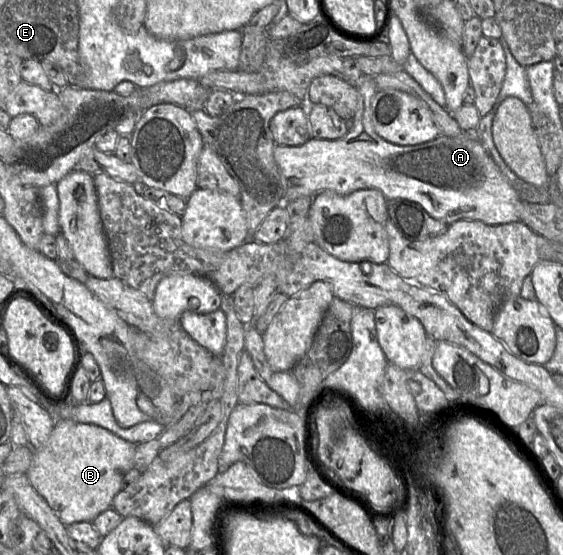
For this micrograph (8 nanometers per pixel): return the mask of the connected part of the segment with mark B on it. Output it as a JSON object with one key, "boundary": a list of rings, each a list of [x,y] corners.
{"boundary":[[[56,420],[45,444],[39,449],[33,449],[27,476],[34,489],[66,526],[75,522],[92,522],[100,513],[112,507],[114,497],[126,486],[124,475],[135,468],[135,449],[135,443],[128,442],[100,426],[72,420]]]}

